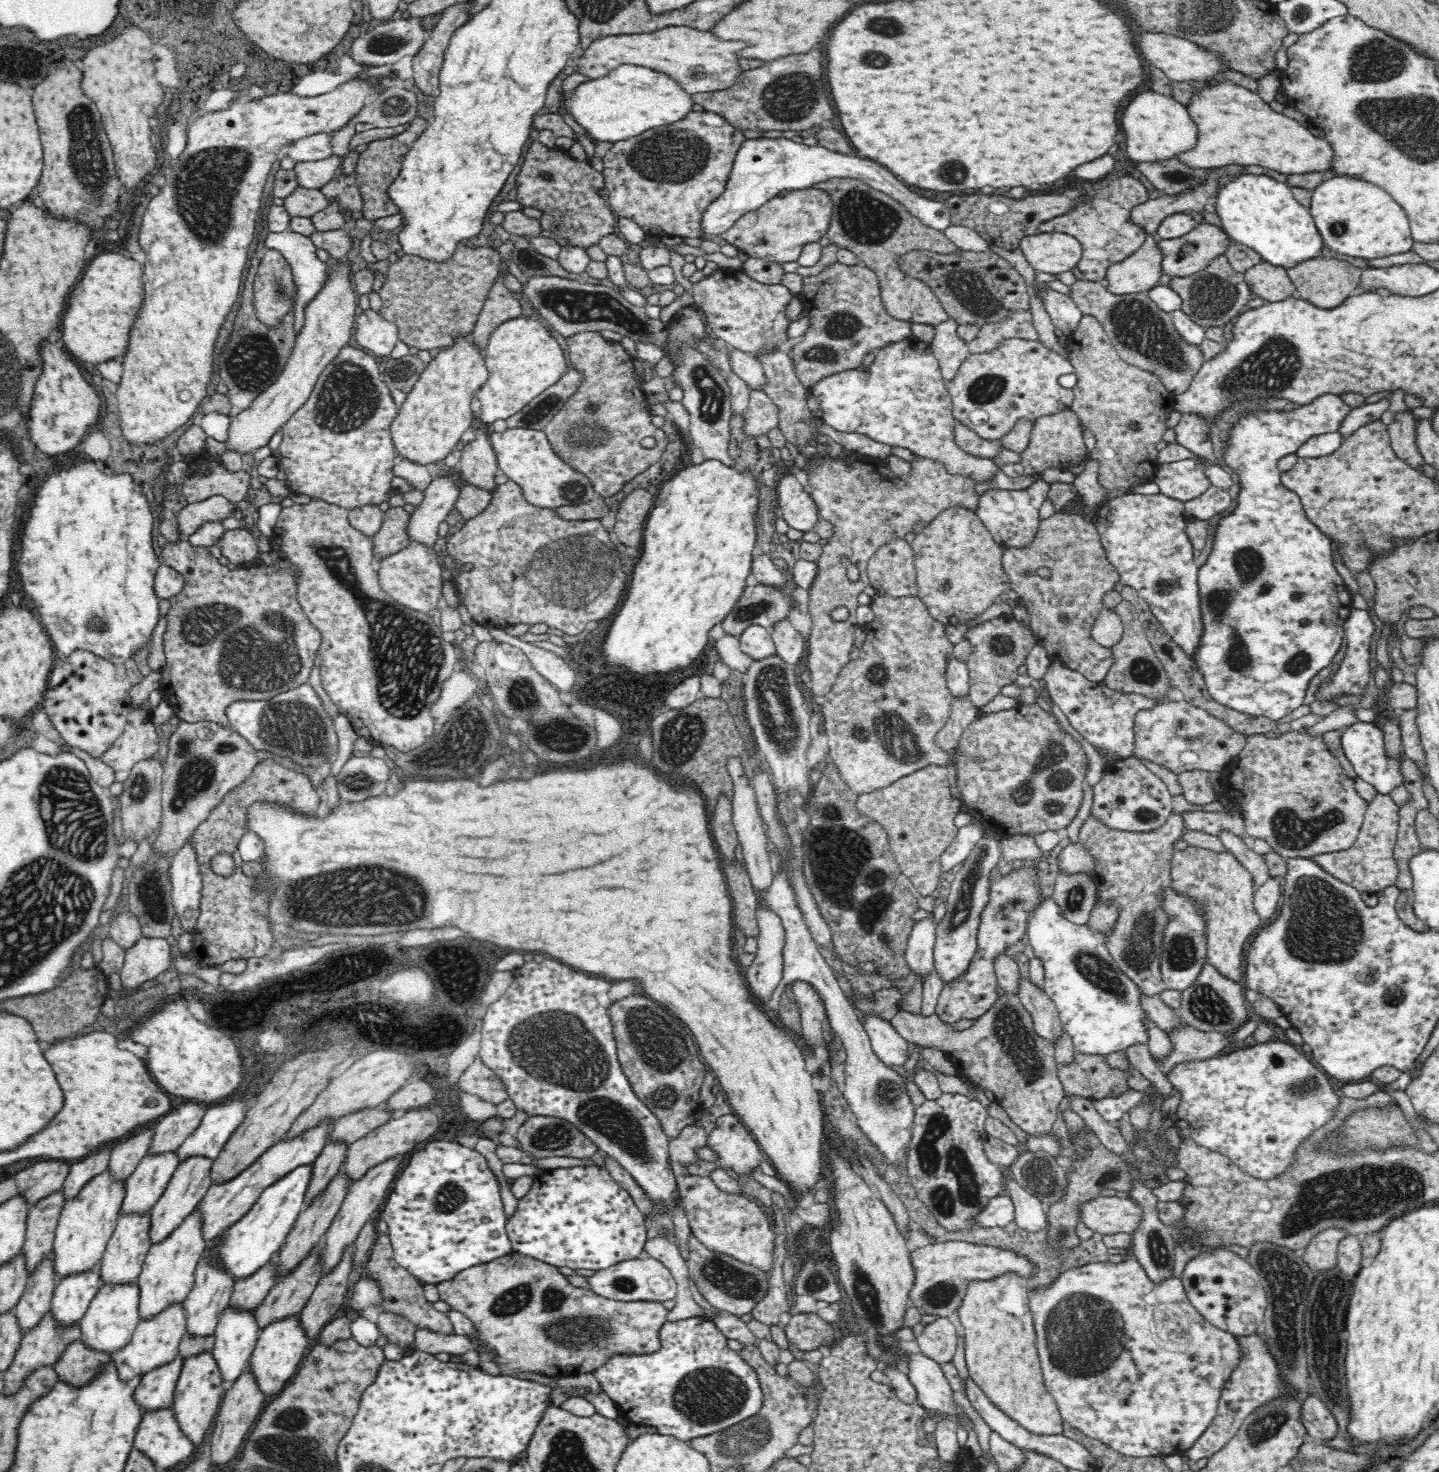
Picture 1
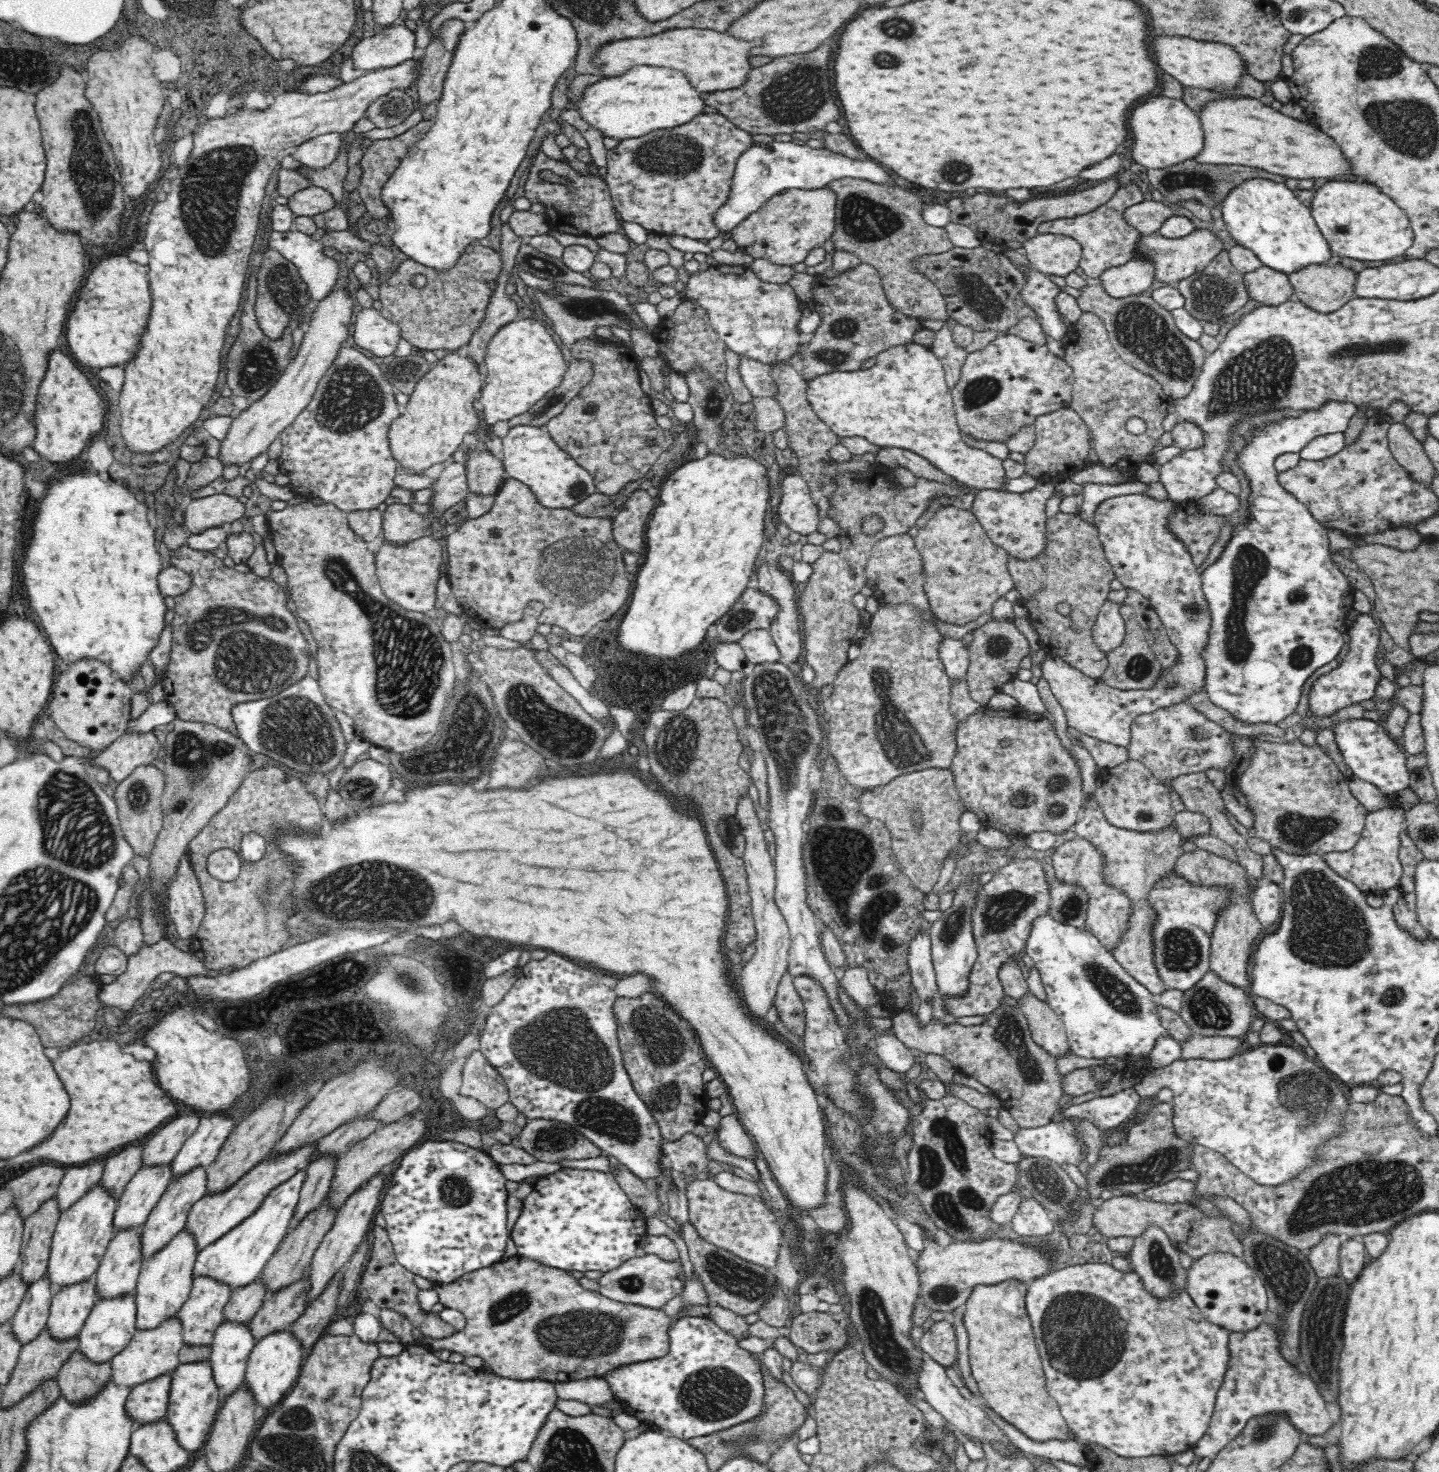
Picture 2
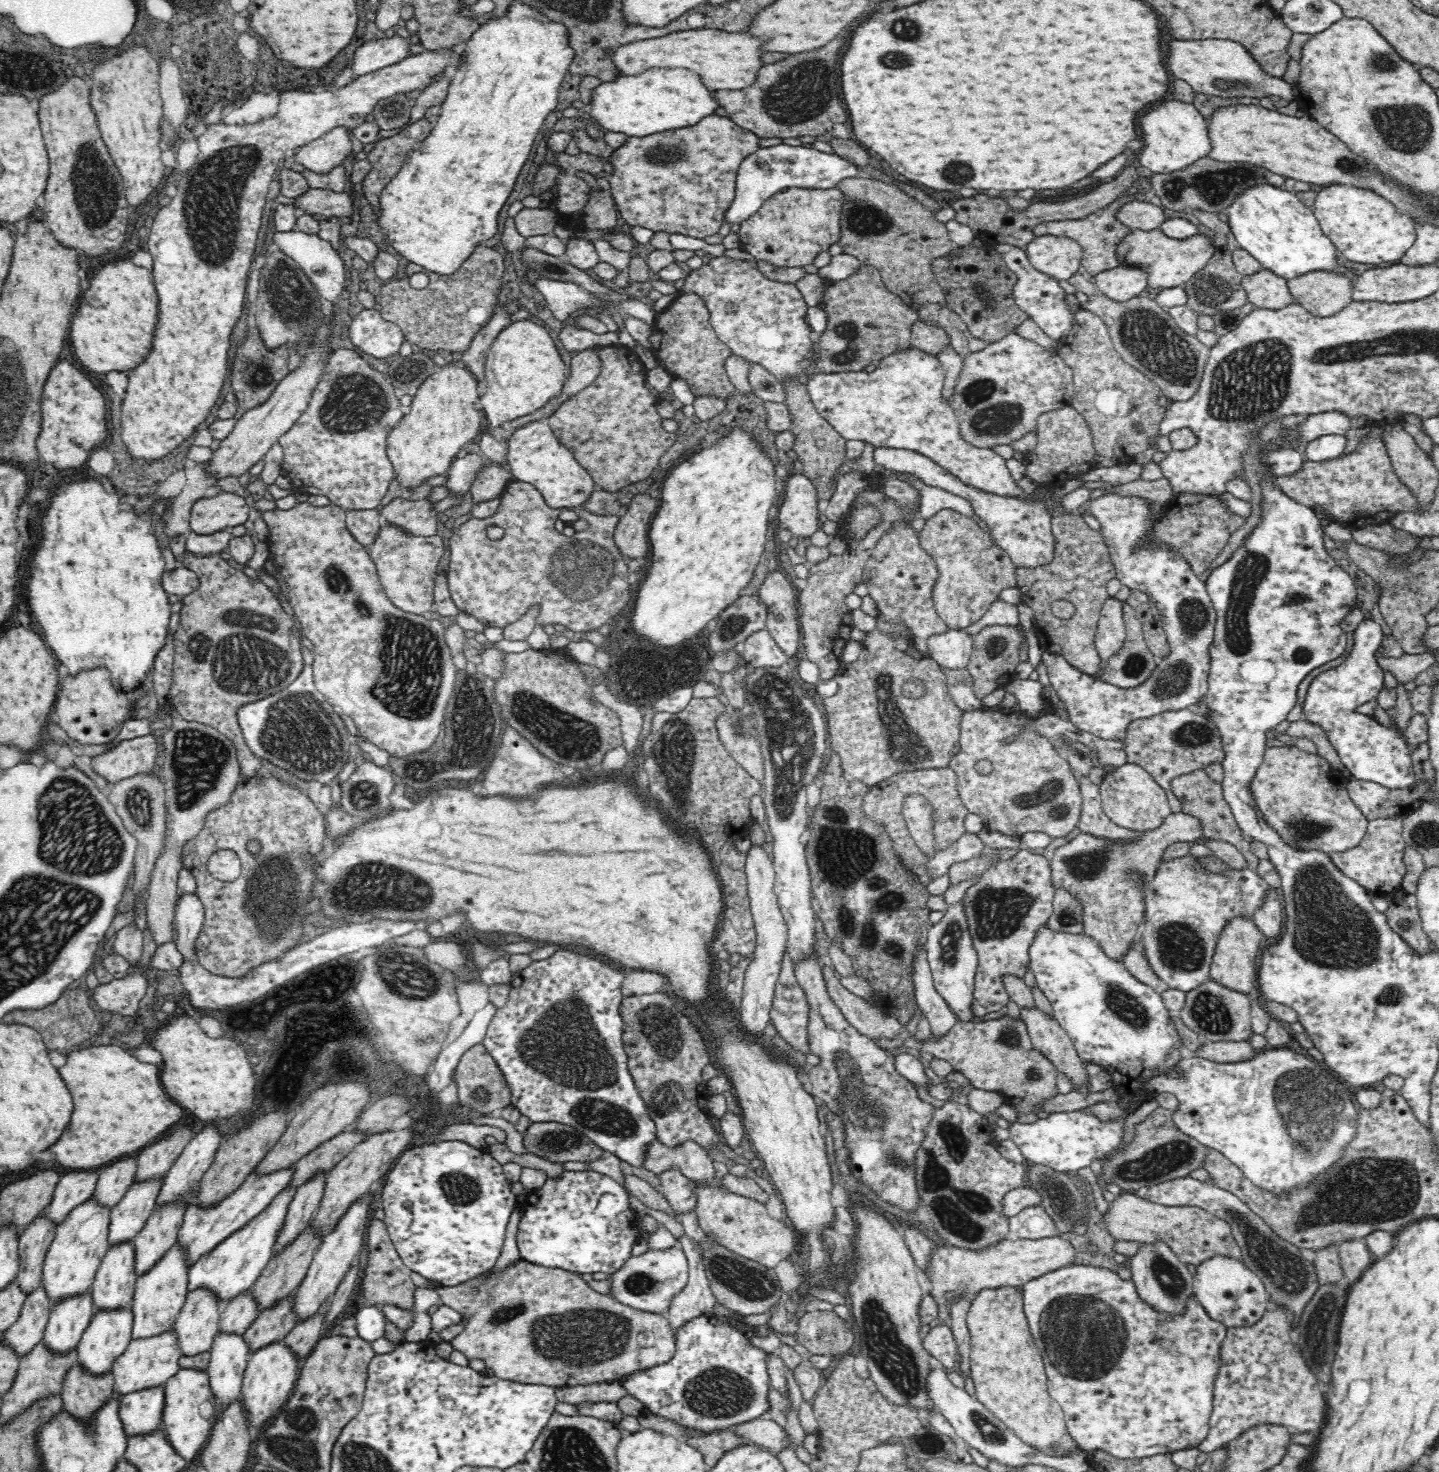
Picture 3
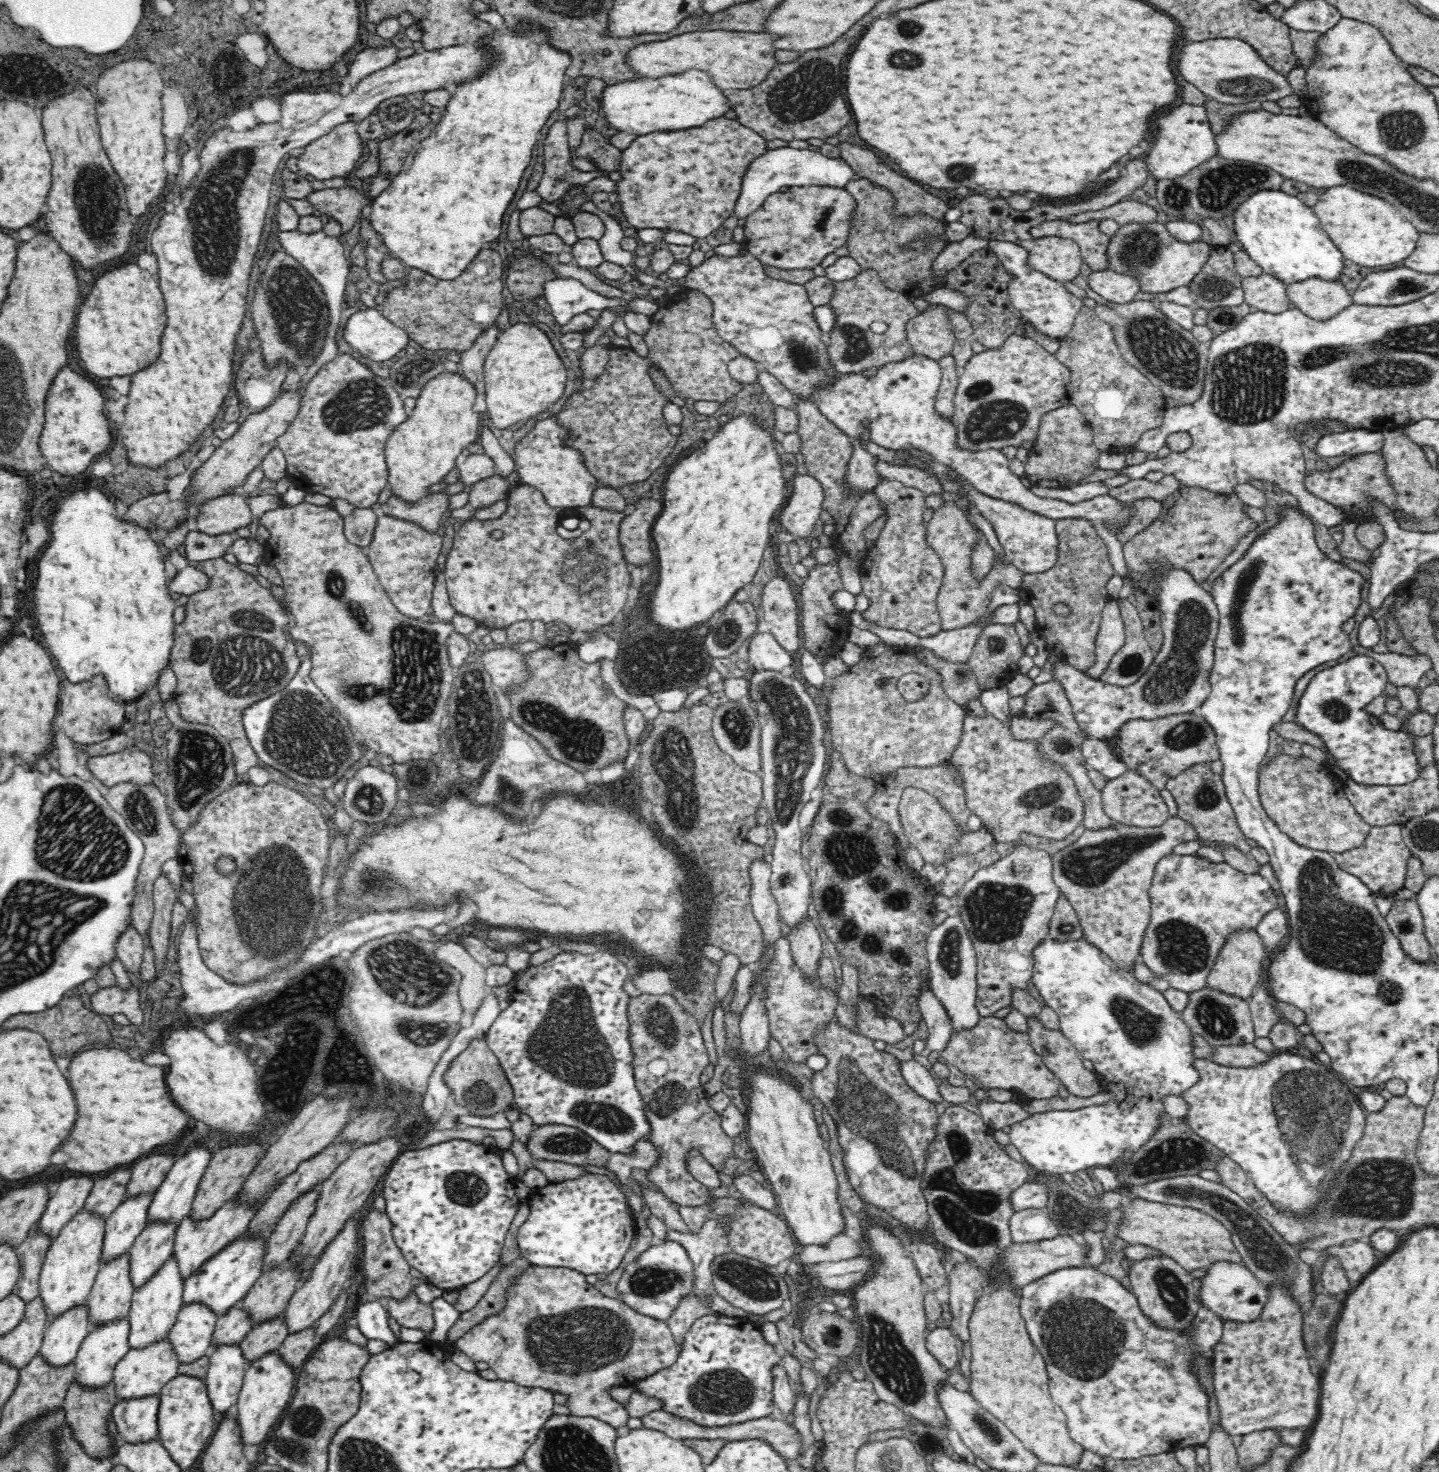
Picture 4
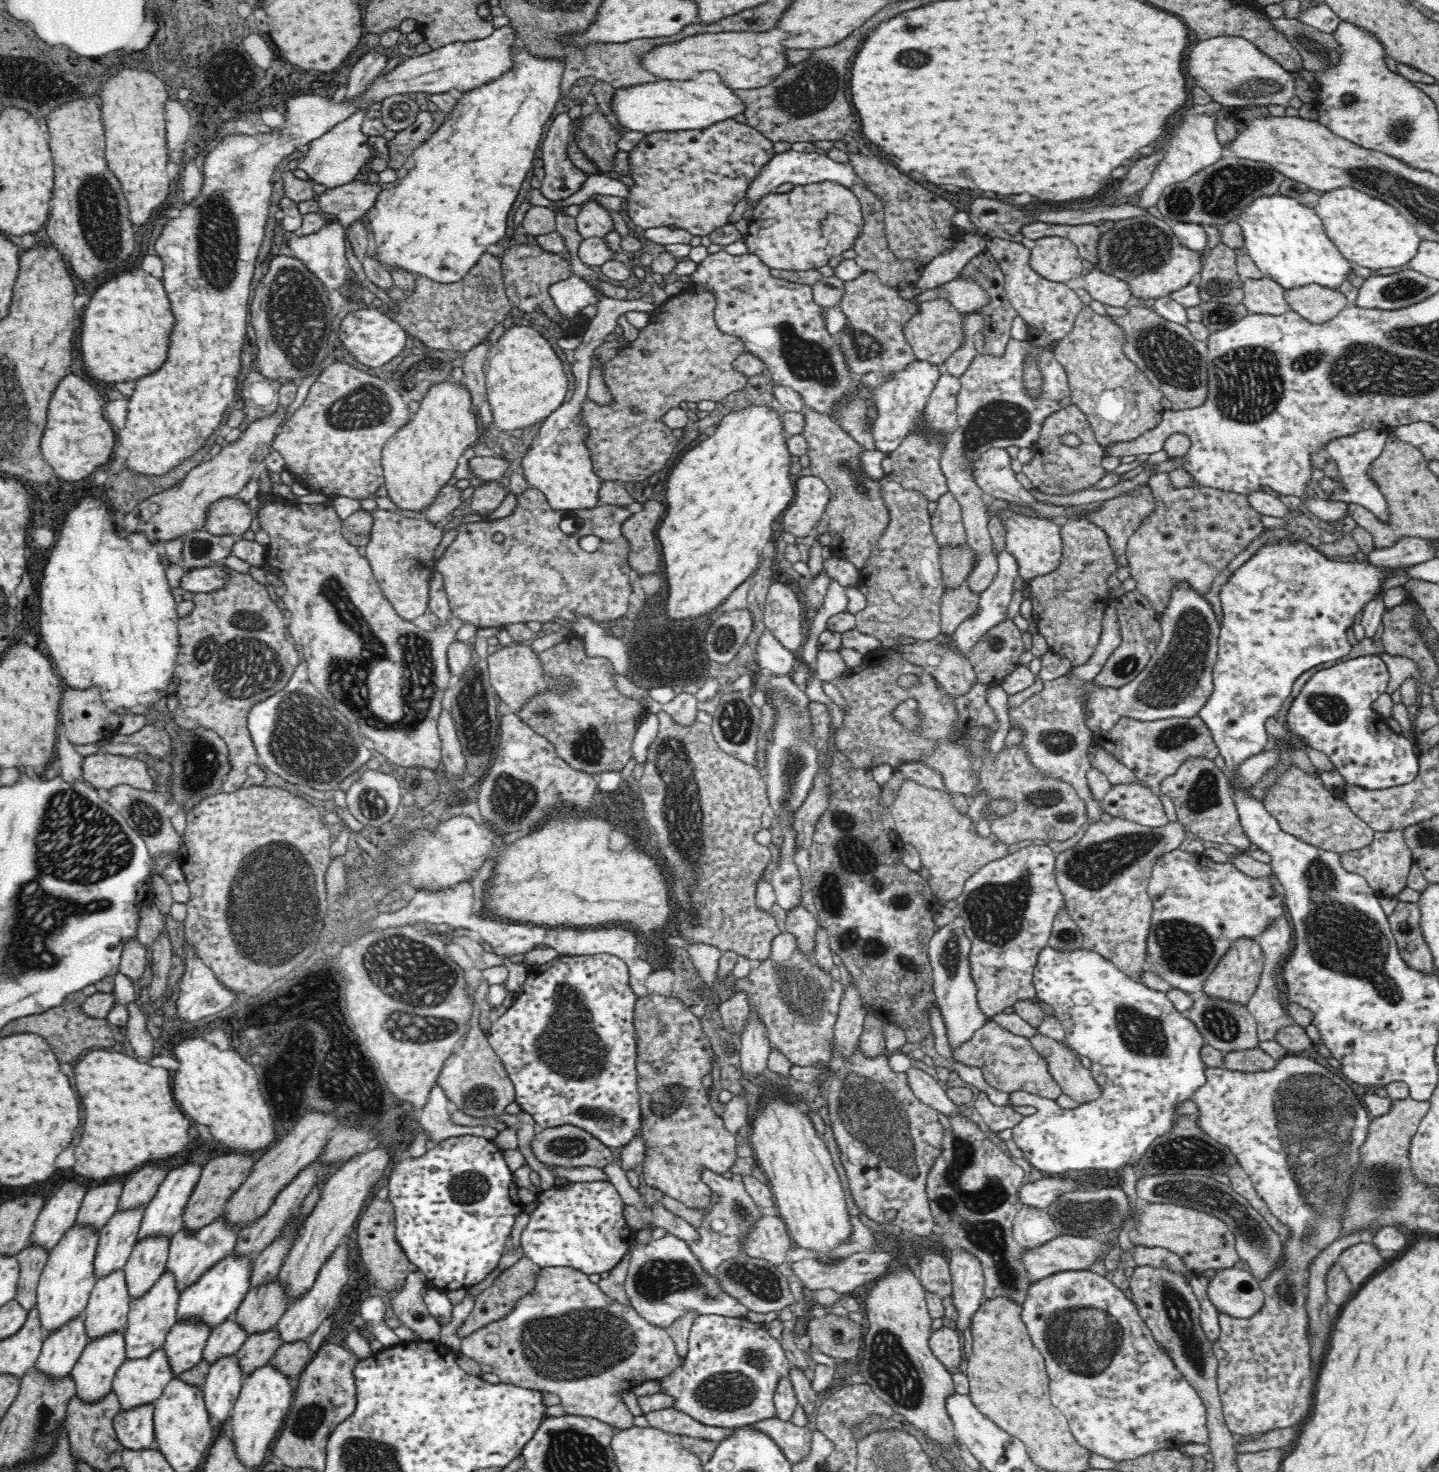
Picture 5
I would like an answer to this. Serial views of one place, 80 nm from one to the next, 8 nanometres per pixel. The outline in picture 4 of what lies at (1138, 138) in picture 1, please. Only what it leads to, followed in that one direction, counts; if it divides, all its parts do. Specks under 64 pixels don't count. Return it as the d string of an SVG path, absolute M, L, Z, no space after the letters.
M1190 104L1174 106L1152 120L1152 132L1154 140L1146 156L1146 164L1155 180L1184 176L1192 168L1216 156L1214 132L1208 122L1204 106L1190 106Z

